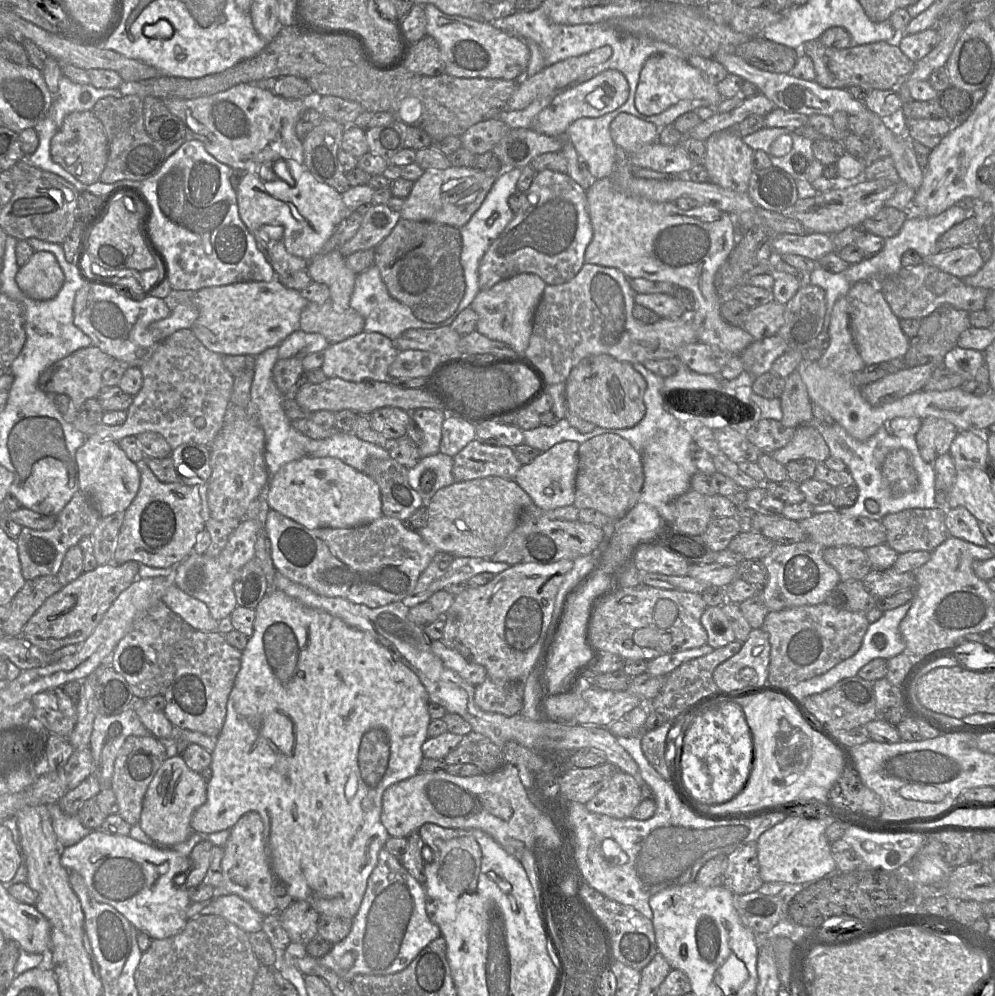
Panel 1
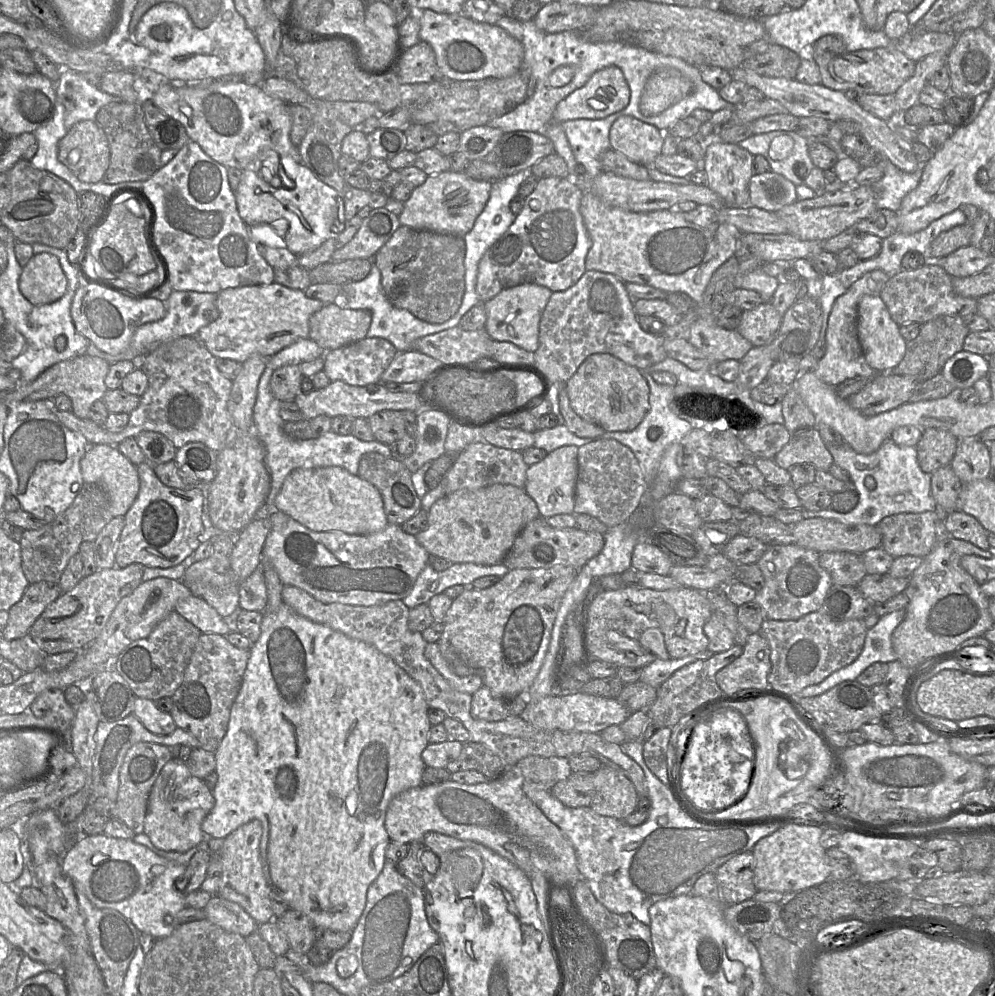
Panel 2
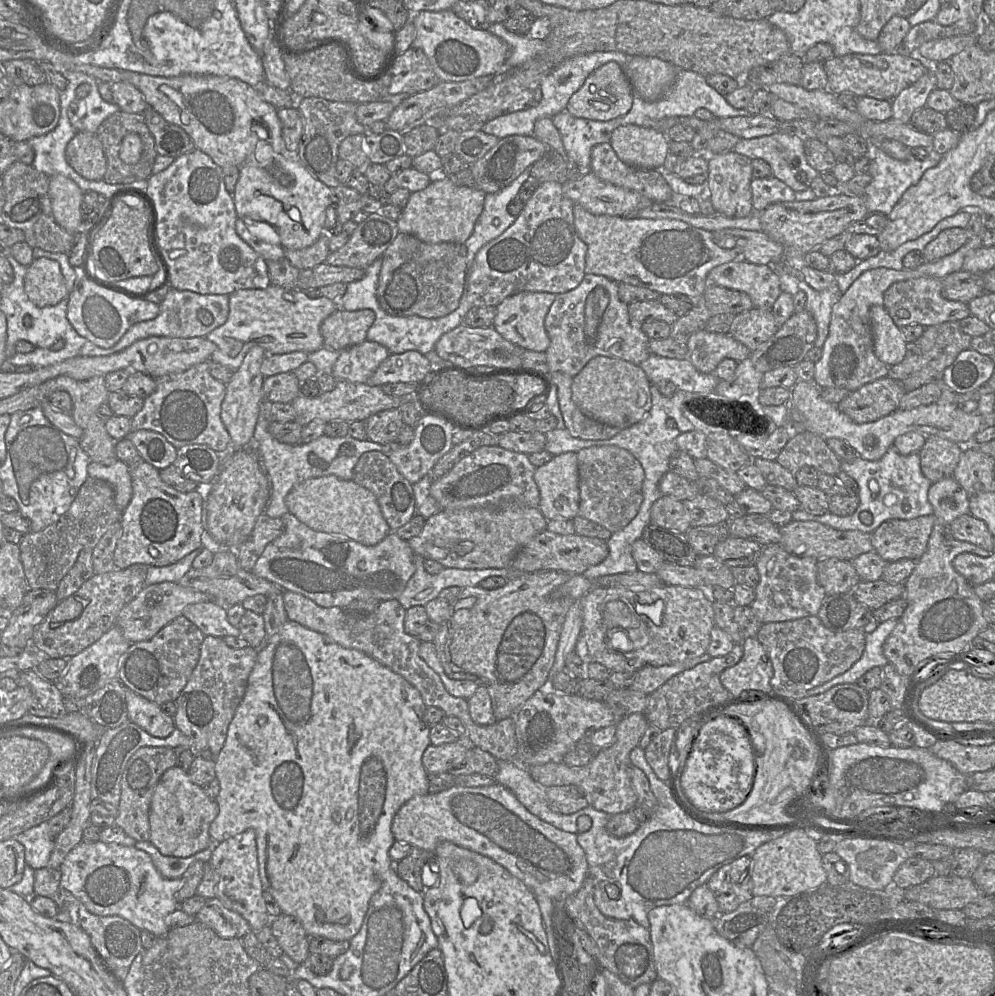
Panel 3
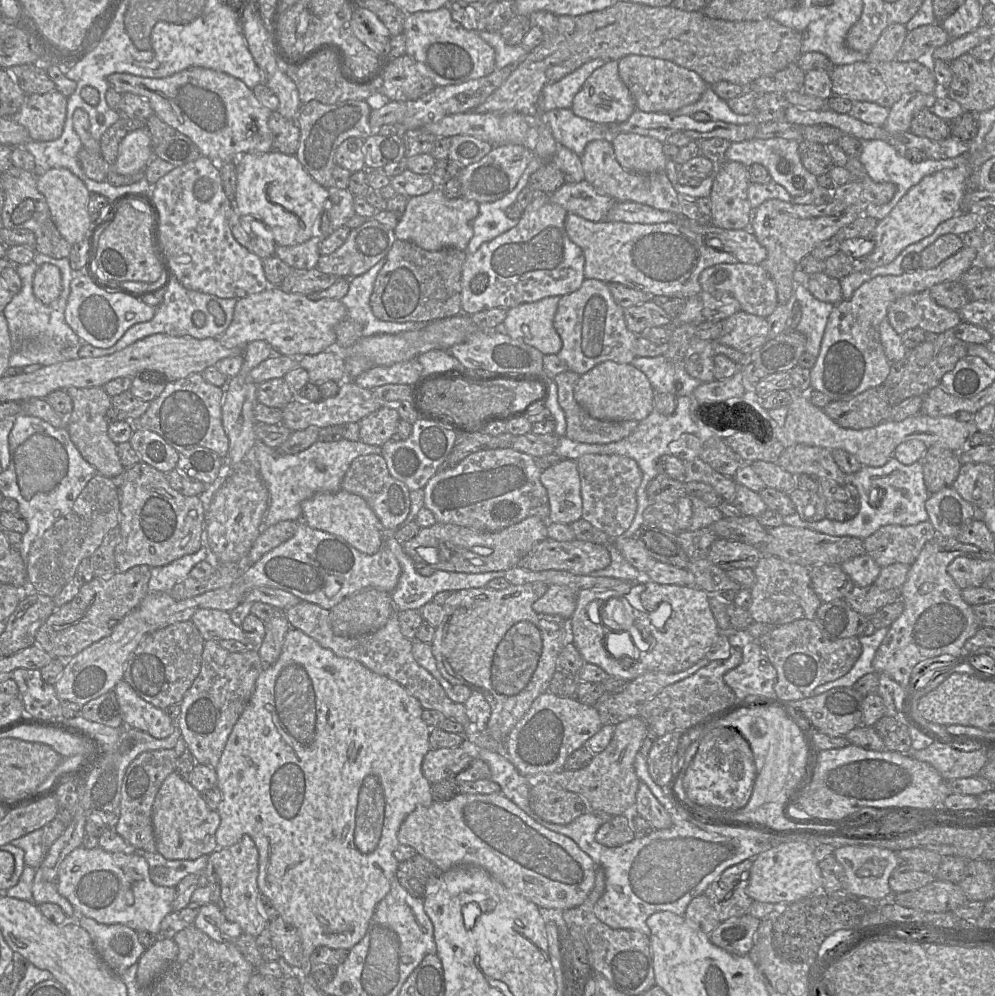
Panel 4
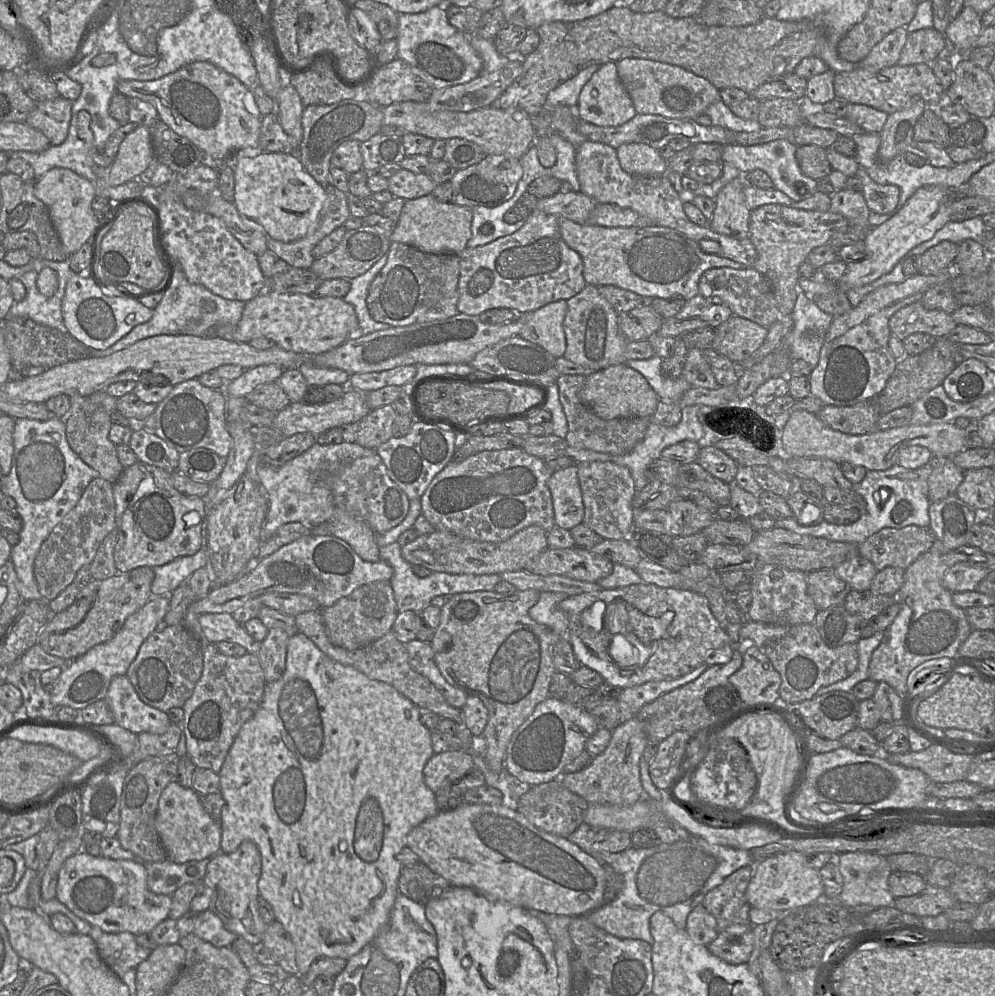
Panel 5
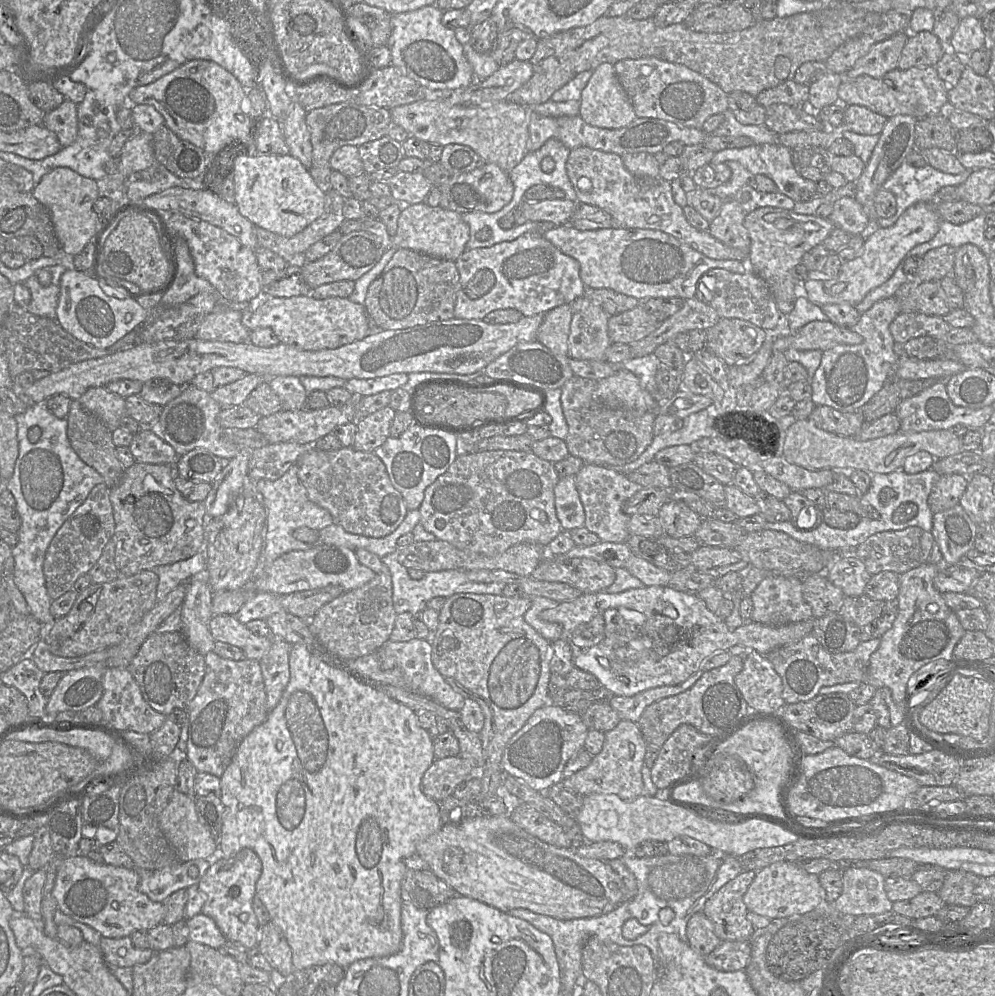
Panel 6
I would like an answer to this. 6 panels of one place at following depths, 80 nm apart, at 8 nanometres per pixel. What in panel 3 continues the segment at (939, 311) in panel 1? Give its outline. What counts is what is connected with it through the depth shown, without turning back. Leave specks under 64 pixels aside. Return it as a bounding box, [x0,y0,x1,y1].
[888,321,972,392]

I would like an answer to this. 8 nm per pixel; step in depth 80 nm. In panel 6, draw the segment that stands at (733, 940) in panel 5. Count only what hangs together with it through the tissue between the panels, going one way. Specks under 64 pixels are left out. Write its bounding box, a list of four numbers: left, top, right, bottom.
[704,941,751,971]

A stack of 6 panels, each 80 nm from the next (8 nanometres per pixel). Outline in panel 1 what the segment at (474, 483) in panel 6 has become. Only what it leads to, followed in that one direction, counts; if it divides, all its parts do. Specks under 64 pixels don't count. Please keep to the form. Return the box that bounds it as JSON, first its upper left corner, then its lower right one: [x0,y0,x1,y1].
[452,438,522,482]

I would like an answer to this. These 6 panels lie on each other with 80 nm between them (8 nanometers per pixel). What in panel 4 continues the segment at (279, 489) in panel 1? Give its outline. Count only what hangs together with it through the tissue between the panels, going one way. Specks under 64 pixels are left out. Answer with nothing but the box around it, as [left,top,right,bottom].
[301,490,386,554]

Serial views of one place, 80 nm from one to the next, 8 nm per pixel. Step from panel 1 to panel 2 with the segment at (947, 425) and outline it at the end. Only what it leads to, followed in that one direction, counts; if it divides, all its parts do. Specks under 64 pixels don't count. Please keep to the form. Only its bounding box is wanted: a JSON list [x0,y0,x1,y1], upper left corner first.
[916,428,959,474]

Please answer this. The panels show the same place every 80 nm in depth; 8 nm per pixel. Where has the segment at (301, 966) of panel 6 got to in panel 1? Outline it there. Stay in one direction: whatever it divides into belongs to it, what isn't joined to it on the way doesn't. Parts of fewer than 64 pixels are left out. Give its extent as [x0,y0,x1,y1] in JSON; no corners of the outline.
[191,588,431,918]

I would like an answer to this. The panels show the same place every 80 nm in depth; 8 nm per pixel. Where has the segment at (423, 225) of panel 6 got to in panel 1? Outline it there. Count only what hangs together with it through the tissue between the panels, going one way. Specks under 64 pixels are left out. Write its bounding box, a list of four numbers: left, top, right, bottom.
[401,166,509,227]

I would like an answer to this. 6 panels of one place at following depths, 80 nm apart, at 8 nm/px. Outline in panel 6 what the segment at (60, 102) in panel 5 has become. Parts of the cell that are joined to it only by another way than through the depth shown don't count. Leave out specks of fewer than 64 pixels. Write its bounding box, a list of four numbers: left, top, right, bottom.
[42,99,78,147]

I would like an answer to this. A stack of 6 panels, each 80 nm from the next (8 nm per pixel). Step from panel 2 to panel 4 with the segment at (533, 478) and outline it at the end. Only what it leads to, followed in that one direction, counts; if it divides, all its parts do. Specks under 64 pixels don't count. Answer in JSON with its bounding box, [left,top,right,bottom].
[540,459,582,525]

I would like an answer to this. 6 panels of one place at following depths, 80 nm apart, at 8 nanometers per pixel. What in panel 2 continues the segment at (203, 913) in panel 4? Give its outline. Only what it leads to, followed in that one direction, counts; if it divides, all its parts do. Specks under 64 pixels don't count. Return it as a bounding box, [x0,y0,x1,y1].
[204,895,259,937]

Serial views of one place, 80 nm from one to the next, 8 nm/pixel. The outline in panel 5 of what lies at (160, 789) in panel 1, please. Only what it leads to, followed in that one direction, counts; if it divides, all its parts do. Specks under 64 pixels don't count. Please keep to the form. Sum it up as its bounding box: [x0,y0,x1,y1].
[155,781,221,864]

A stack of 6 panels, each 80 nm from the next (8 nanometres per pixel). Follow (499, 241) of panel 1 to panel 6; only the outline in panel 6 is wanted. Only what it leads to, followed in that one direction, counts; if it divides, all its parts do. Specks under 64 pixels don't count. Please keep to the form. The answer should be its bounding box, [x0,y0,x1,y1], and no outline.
[454,232,585,319]

